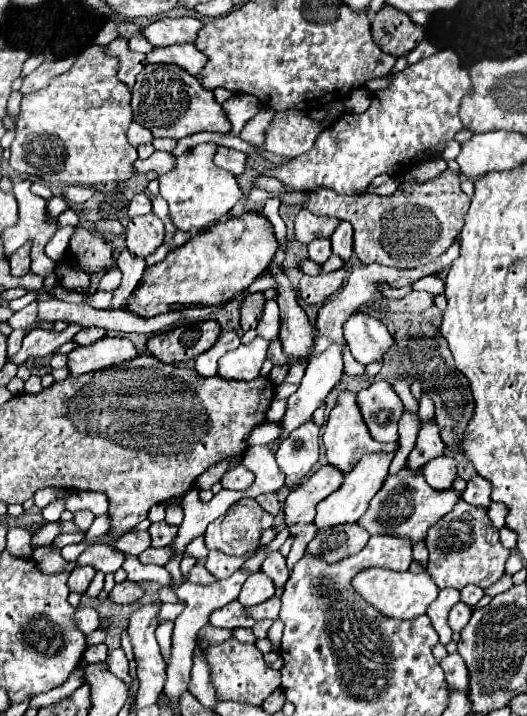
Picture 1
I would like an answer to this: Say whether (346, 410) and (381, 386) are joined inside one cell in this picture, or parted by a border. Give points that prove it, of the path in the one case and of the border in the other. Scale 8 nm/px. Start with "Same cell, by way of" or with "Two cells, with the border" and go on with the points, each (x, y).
Two cells, with the border (355, 394), (358, 409), (360, 409), (362, 414), (363, 422), (368, 427), (369, 434), (379, 442), (398, 442)

